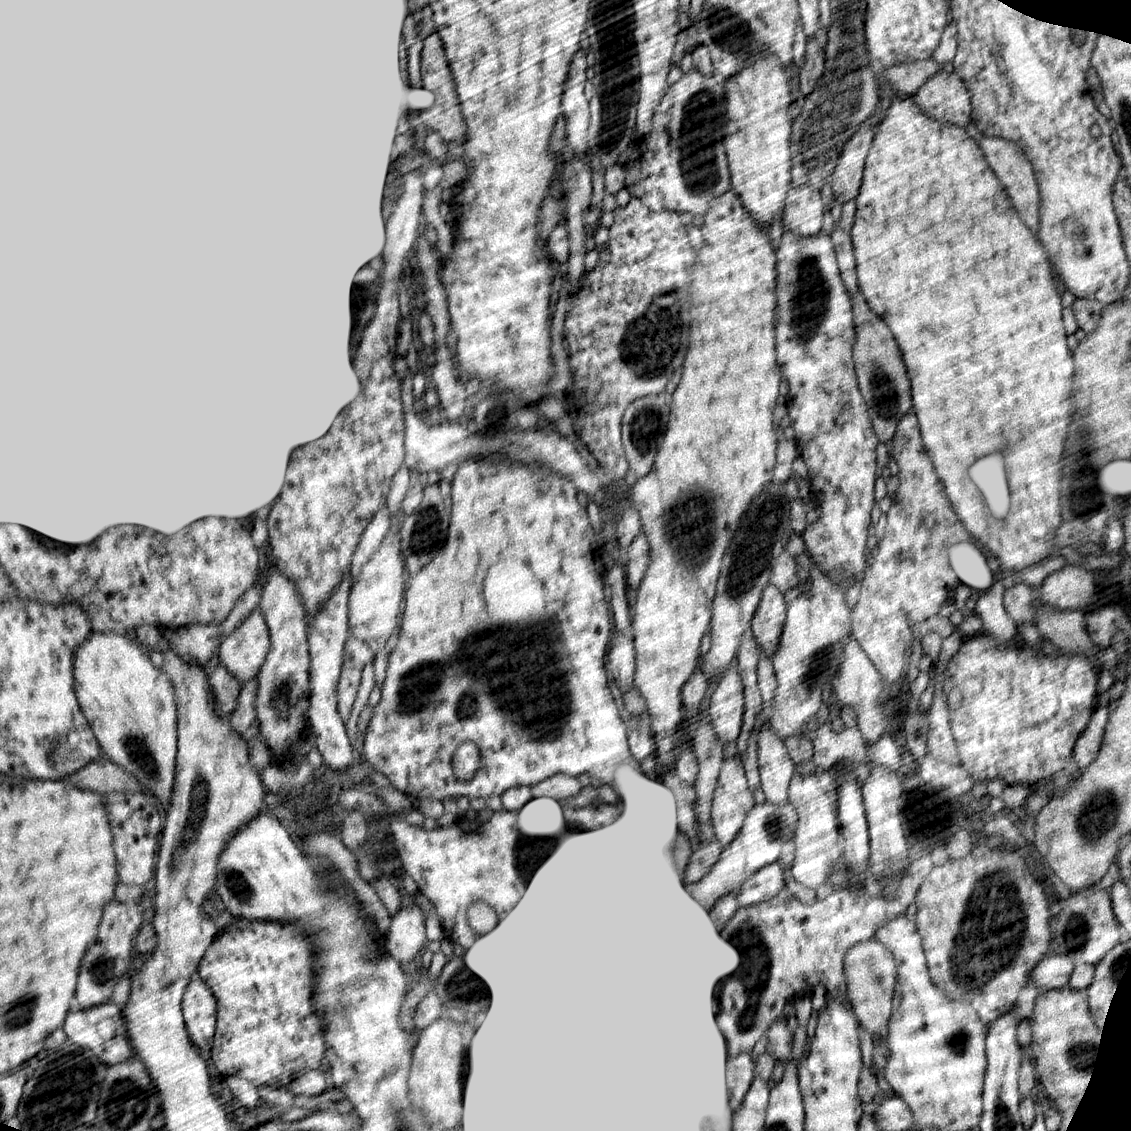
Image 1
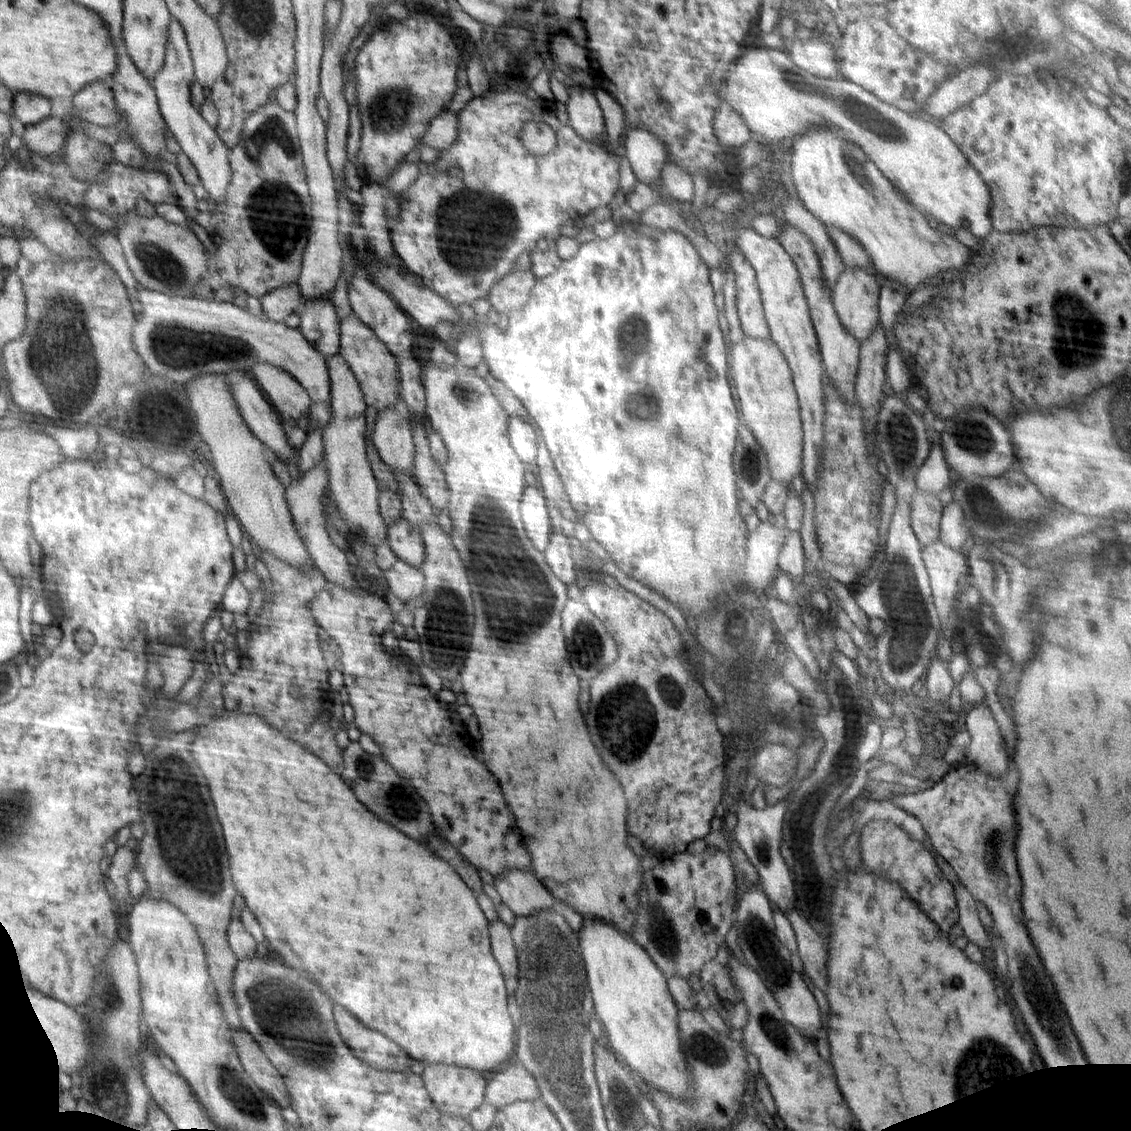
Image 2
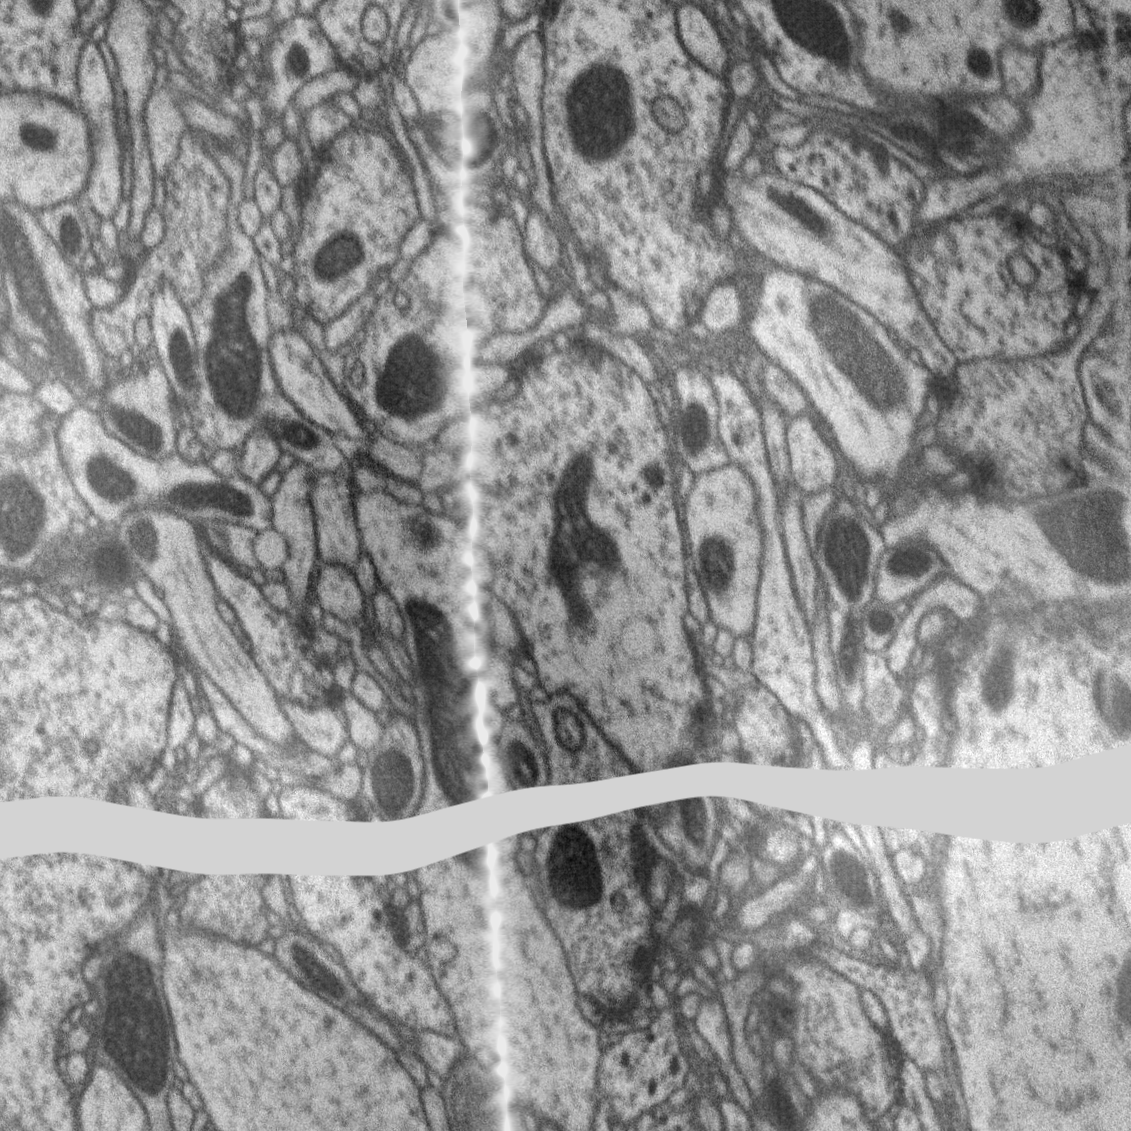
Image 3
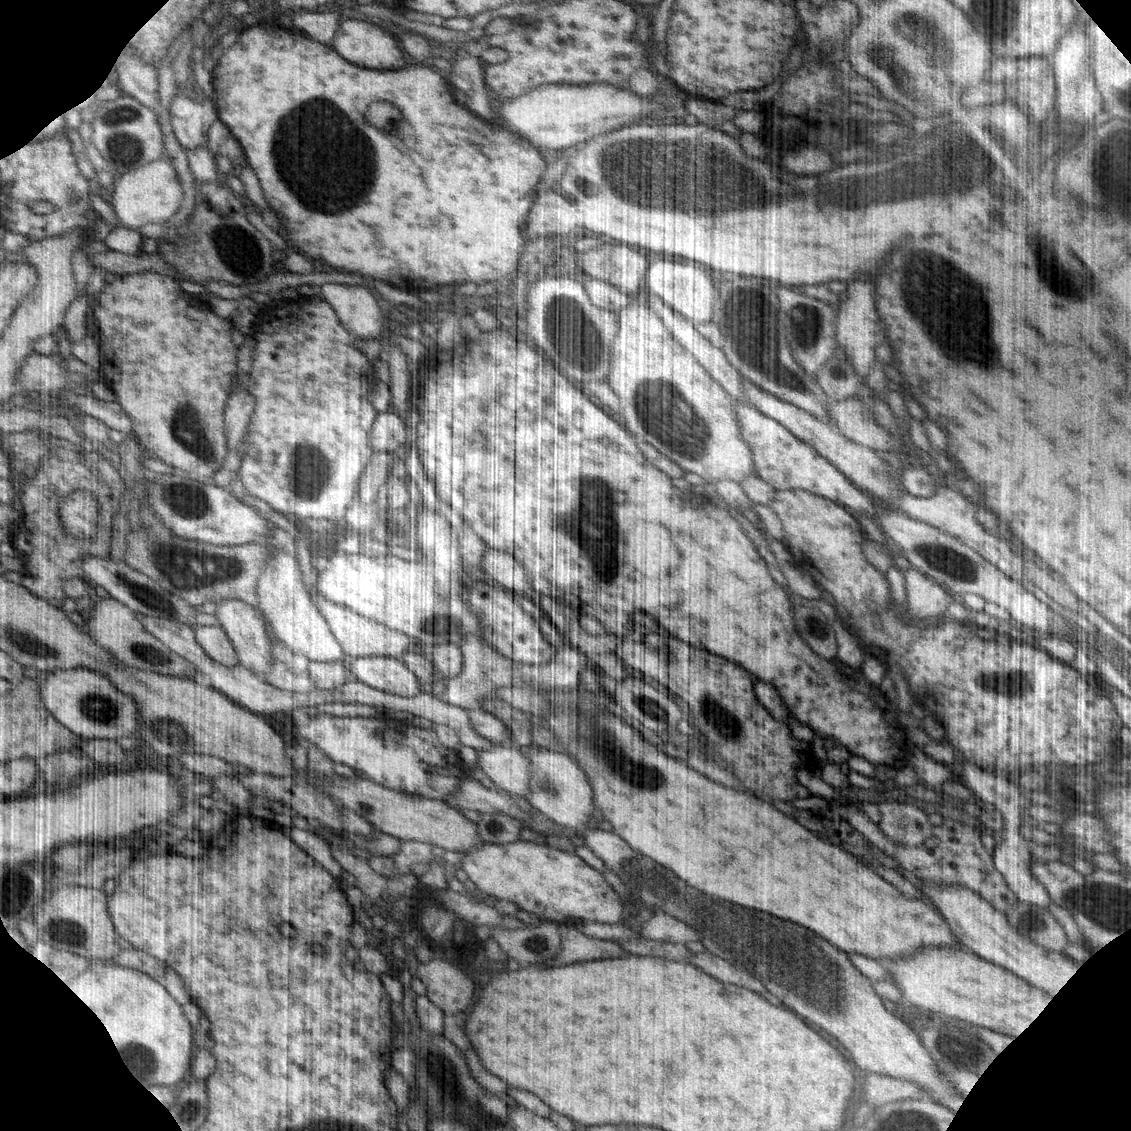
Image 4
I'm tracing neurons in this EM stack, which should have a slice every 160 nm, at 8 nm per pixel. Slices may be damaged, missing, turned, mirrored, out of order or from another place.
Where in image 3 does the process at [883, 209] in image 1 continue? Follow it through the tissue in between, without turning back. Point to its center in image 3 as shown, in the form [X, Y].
[330, 1110]

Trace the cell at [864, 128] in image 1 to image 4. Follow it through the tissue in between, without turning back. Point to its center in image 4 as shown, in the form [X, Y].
[722, 970]

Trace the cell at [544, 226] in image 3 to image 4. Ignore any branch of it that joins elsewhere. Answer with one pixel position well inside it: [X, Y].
[361, 310]

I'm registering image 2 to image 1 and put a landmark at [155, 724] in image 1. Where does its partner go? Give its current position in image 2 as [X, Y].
[904, 173]

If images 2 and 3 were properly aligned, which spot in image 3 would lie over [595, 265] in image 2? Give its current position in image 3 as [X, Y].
[545, 382]

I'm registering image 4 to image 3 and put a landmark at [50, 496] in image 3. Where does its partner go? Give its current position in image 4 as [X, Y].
[83, 754]

